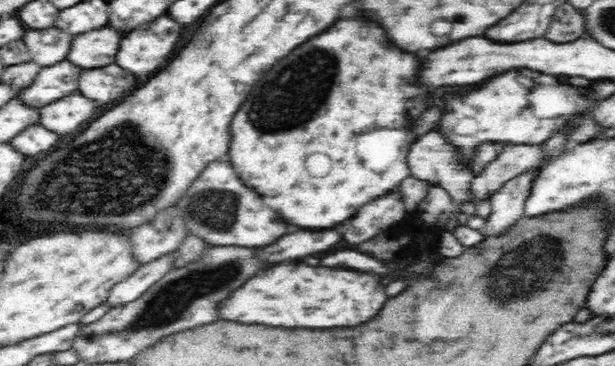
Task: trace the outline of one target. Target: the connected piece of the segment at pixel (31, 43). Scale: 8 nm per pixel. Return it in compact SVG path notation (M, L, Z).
M40 29L40 31L28 31L24 43L28 45L32 59L38 65L52 67L66 59L72 35L64 33L62 29Z

